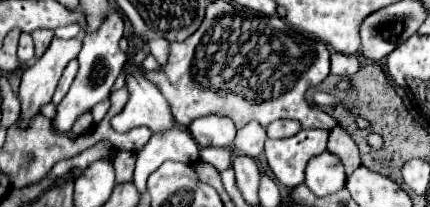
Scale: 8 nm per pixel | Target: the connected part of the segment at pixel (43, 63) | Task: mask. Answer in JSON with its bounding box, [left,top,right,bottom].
[18,37,82,123]

